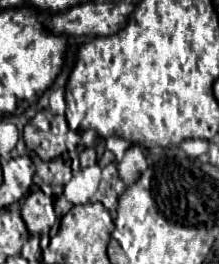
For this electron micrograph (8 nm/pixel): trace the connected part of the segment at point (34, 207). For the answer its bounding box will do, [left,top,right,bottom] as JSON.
[21,189,57,235]

